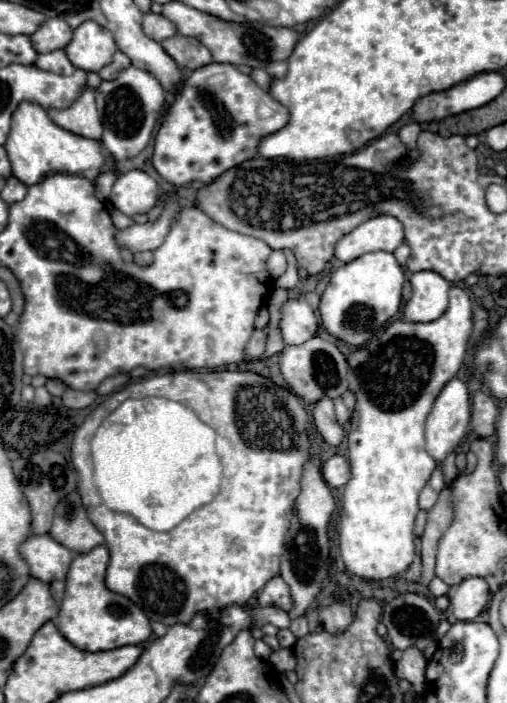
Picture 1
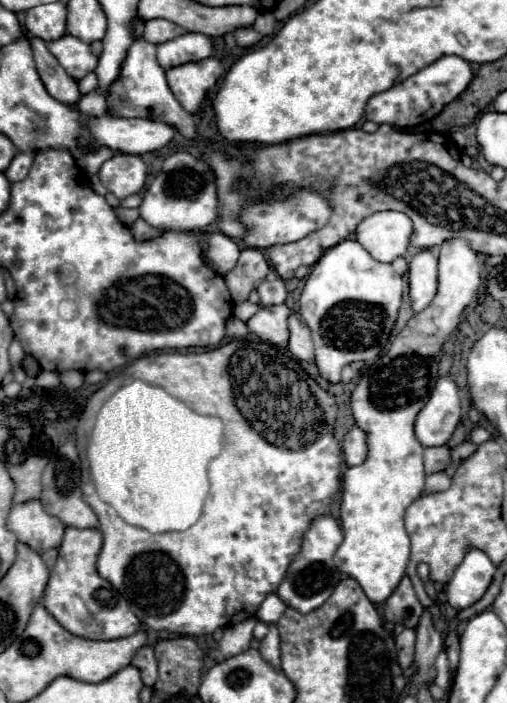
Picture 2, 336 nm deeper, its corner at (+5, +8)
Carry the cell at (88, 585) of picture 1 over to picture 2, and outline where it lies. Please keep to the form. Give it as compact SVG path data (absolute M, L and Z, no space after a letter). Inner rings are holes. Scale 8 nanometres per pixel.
M65 528L57 562L45 586L43 604L49 610L49 614L75 636L89 640L127 638L139 630L141 622L129 610L127 600L123 600L123 596L119 596L119 592L97 574L95 562L101 544L103 544L103 536L97 528L89 528L89 530Z

